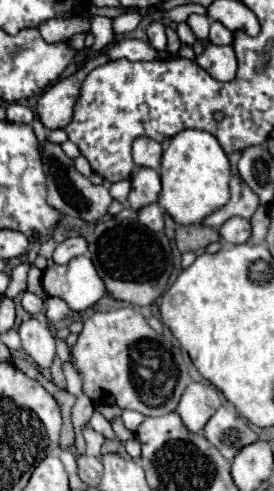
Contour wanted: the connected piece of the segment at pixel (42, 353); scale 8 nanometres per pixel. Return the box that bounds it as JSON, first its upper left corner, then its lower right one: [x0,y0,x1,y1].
[19,318,55,368]

